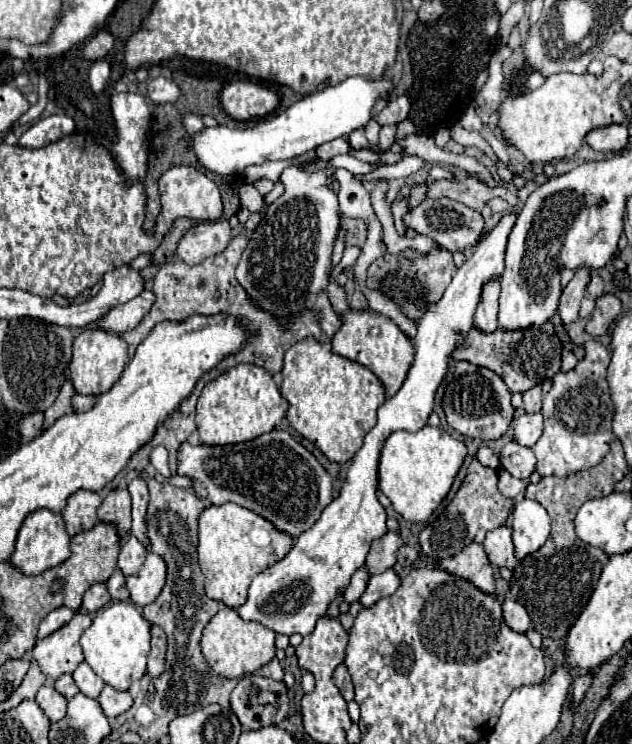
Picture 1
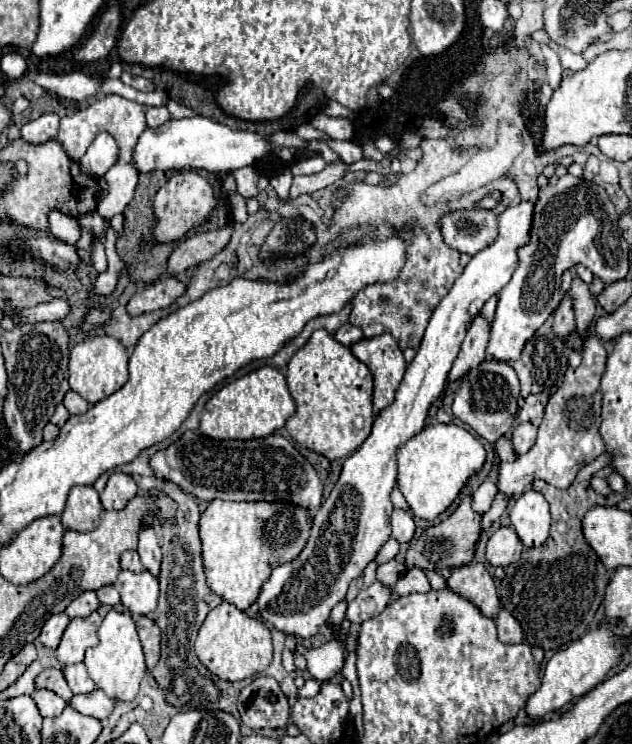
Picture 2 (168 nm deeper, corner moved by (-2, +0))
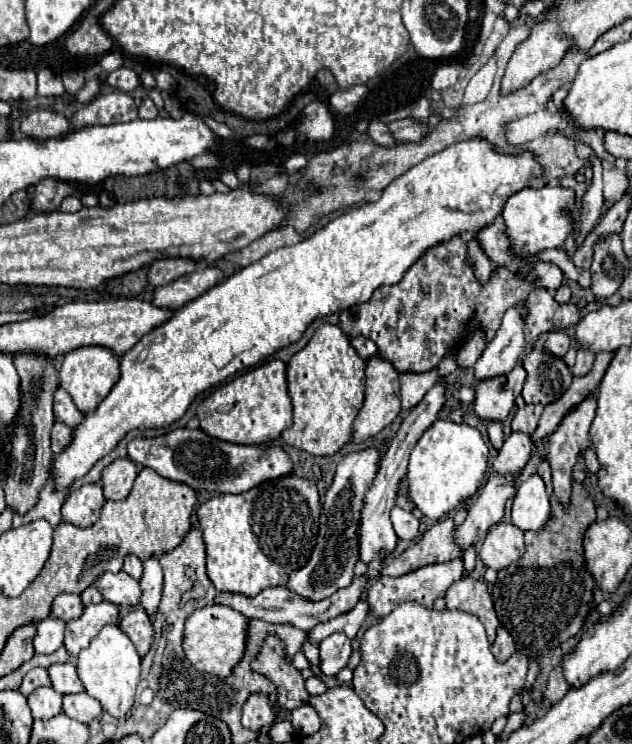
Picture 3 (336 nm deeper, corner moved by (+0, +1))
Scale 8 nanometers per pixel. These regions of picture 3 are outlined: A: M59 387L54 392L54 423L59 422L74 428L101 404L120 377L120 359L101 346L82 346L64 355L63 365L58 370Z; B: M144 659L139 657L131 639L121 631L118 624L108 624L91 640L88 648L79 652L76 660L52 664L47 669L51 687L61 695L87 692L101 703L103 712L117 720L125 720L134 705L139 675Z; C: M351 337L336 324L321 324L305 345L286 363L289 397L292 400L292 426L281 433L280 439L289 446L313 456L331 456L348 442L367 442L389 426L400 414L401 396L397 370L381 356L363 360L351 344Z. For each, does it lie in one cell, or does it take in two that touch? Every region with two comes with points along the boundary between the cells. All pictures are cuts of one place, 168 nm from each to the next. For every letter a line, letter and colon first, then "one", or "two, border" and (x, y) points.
A: two, border (59, 387), (70, 396), (74, 405), (84, 414)
B: two, border (74, 661), (76, 675), (84, 690)
C: two, border (366, 360), (364, 397), (358, 412), (352, 420), (350, 441)

